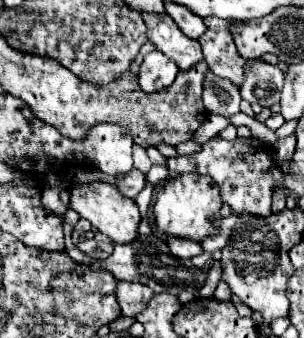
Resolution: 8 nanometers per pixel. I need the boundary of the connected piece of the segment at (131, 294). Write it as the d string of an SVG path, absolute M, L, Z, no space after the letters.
M120 281L116 285L116 299L118 299L118 305L122 307L122 315L136 317L140 311L144 311L150 297L152 297L152 289L140 283Z

